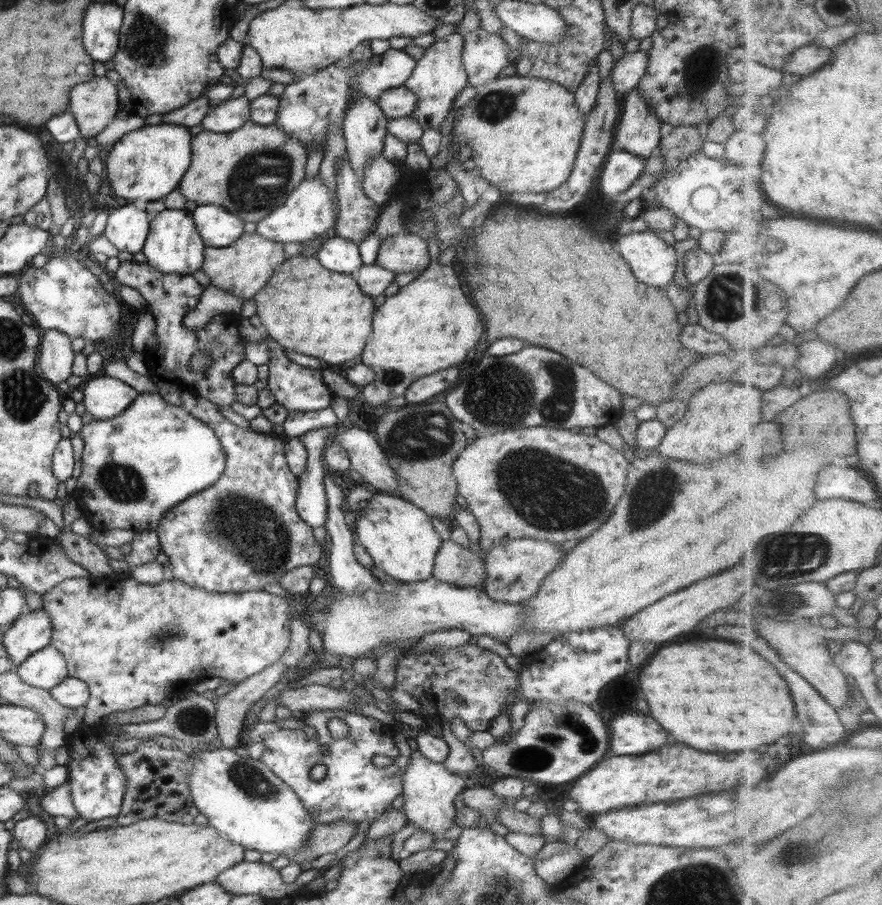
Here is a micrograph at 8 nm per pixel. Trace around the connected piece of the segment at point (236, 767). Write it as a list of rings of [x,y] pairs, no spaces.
[[[226,747],[212,751],[200,750],[193,755],[188,754],[188,757],[192,770],[186,776],[186,781],[190,785],[193,806],[208,817],[209,825],[225,839],[231,840],[234,844],[241,844],[248,850],[258,850],[260,853],[276,852],[279,855],[284,852],[294,854],[308,844],[312,828],[317,822],[312,819],[296,791],[278,778],[260,759],[243,758]]]

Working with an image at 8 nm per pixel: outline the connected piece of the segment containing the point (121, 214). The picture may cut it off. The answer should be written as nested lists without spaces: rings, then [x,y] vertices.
[[[120,206],[108,215],[104,236],[118,249],[132,255],[141,252],[150,232],[151,216],[144,208]]]

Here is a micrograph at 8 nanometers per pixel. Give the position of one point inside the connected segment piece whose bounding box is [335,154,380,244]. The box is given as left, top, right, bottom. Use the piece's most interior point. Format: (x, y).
(358, 216)

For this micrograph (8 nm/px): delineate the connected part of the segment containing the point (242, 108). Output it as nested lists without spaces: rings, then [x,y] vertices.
[[[244,95],[216,102],[211,112],[202,120],[203,130],[216,133],[235,132],[249,122],[249,102]]]

